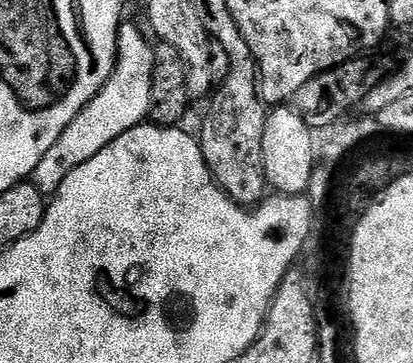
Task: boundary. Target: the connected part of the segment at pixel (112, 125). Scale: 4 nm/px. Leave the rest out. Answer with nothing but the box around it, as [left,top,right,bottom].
[30,21,154,196]

